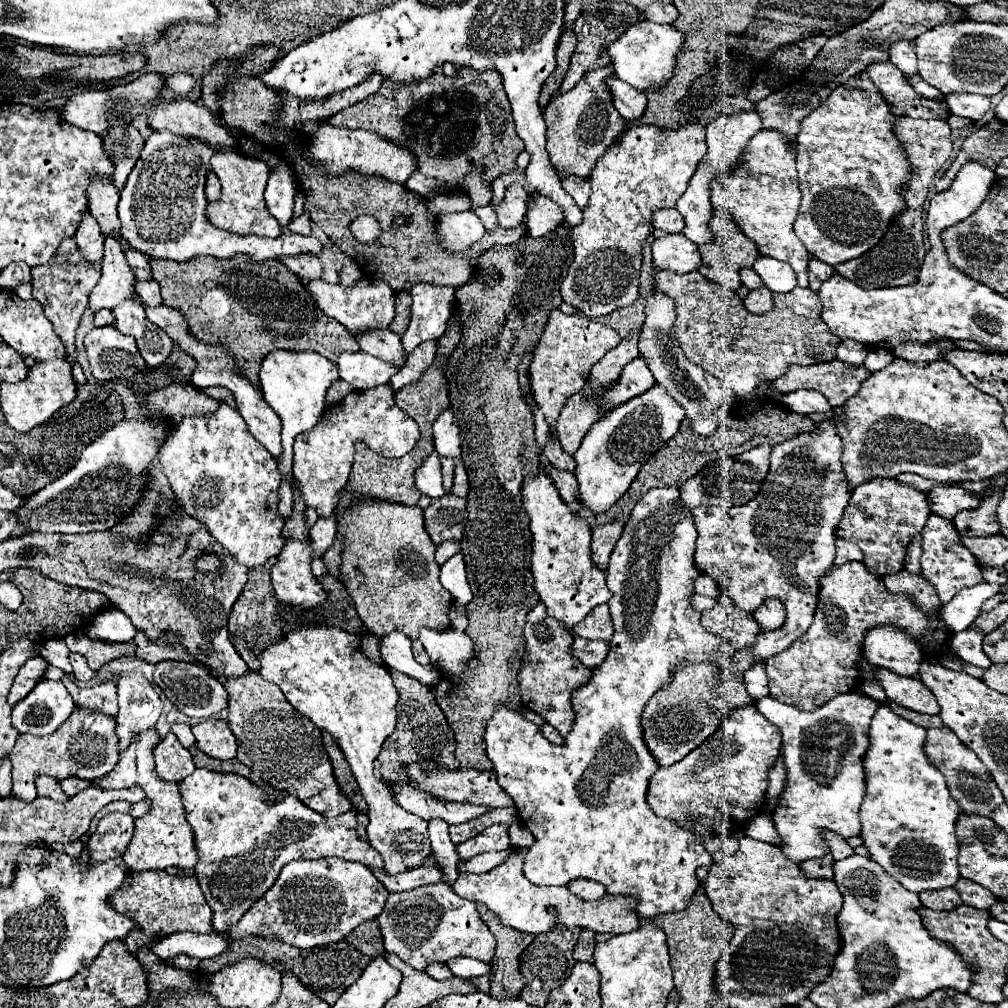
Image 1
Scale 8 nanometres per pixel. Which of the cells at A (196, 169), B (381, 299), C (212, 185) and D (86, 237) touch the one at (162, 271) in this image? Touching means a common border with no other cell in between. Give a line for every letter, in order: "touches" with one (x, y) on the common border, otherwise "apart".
A: touches (215, 257)
B: touches (323, 311)
C: apart
D: apart

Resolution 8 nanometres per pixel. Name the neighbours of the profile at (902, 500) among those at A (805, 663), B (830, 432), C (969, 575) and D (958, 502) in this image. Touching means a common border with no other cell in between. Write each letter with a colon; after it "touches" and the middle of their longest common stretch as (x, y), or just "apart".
A: touches (870, 571)
B: touches (843, 514)
C: touches (925, 524)
D: touches (928, 504)

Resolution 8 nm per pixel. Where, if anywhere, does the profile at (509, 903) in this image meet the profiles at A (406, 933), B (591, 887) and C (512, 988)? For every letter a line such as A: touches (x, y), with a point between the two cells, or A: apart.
A: touches (461, 896)
B: touches (582, 897)
C: touches (502, 921)

